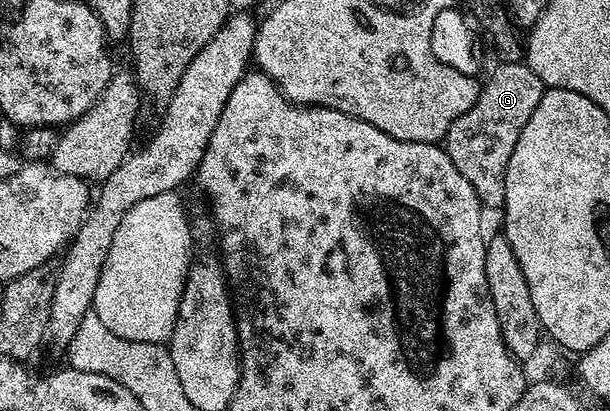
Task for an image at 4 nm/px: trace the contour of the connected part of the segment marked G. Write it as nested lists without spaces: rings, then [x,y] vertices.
[[[522,61],[517,63],[500,62],[496,70],[482,83],[477,100],[469,112],[457,116],[447,129],[445,149],[453,168],[465,176],[479,197],[480,207],[502,207],[505,200],[505,176],[513,148],[521,136],[521,128],[529,124],[533,108],[541,100],[544,92],[543,81]]]

